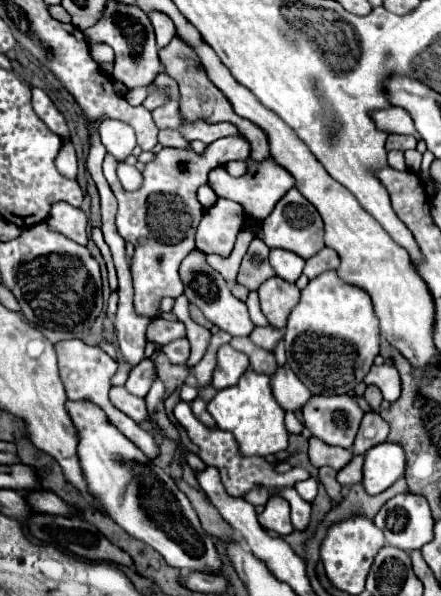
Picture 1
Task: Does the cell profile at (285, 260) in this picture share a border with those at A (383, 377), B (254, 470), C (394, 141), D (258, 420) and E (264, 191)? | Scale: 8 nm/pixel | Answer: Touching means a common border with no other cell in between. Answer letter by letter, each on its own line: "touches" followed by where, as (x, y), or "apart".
A: apart
B: apart
C: apart
D: apart
E: apart

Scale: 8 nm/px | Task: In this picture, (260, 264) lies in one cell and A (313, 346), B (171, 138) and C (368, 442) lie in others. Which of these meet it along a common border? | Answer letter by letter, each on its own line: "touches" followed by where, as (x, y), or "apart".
A: apart
B: apart
C: apart

